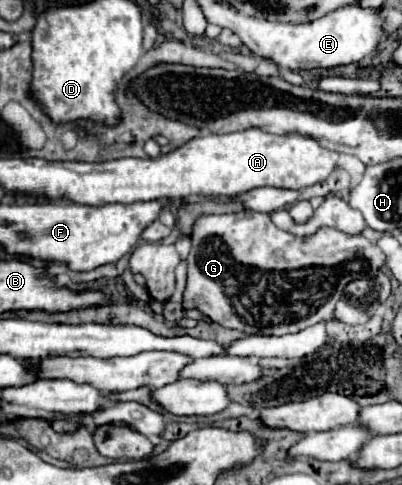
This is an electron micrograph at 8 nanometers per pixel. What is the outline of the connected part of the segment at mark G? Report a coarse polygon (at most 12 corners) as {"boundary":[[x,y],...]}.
{"boundary":[[251,209],[191,229],[183,311],[247,335],[329,321],[385,255]]}

